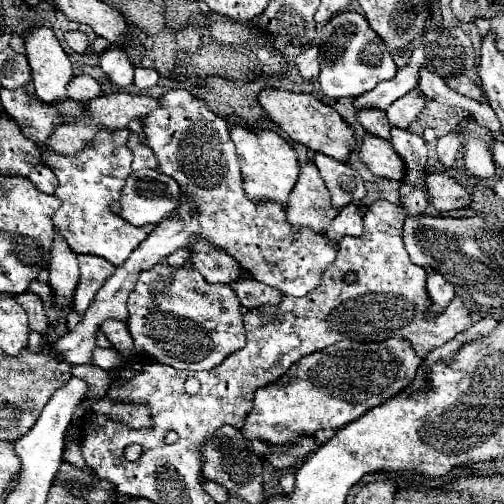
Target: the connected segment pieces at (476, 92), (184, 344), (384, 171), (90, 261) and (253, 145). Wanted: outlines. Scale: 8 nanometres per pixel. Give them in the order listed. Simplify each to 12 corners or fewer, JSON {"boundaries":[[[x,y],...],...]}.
{"boundaries":[[[467,76],[449,78],[449,88],[483,100],[483,90]],[[193,266],[141,272],[135,352],[211,370],[247,340],[241,302]],[[367,134],[359,154],[375,176],[405,178],[389,140]],[[79,256],[79,284],[73,302],[77,316],[93,302],[107,276],[111,262]],[[231,130],[249,200],[285,206],[299,176],[271,130]]]}

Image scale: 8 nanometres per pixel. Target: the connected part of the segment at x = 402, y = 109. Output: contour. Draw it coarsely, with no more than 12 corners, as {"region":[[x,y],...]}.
{"region":[[419,90],[405,94],[387,108],[393,126],[409,124],[425,108]]}

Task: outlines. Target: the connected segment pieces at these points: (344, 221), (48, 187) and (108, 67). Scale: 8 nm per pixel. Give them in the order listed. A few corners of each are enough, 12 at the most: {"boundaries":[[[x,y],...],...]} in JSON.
{"boundaries":[[[359,204],[345,206],[325,230],[339,242],[345,234],[363,234]],[[35,166],[29,180],[45,194],[53,194],[57,178],[47,166]],[[123,48],[101,52],[99,66],[113,84],[133,84]]]}

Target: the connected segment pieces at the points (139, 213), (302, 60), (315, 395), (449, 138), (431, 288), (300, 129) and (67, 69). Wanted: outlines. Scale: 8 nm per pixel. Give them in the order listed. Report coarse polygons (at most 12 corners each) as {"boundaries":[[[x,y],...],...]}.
{"boundaries":[[[137,170],[119,216],[133,226],[175,212],[181,188],[159,170]],[[319,48],[301,50],[295,66],[303,78],[319,76]],[[405,338],[341,340],[255,392],[241,432],[339,430],[409,386]],[[449,132],[437,142],[437,158],[453,166],[463,138]],[[429,270],[427,292],[437,316],[453,300],[453,286],[435,270]],[[263,90],[293,142],[349,162],[353,128],[309,94]],[[53,30],[25,36],[35,94],[67,100],[73,66]]]}

